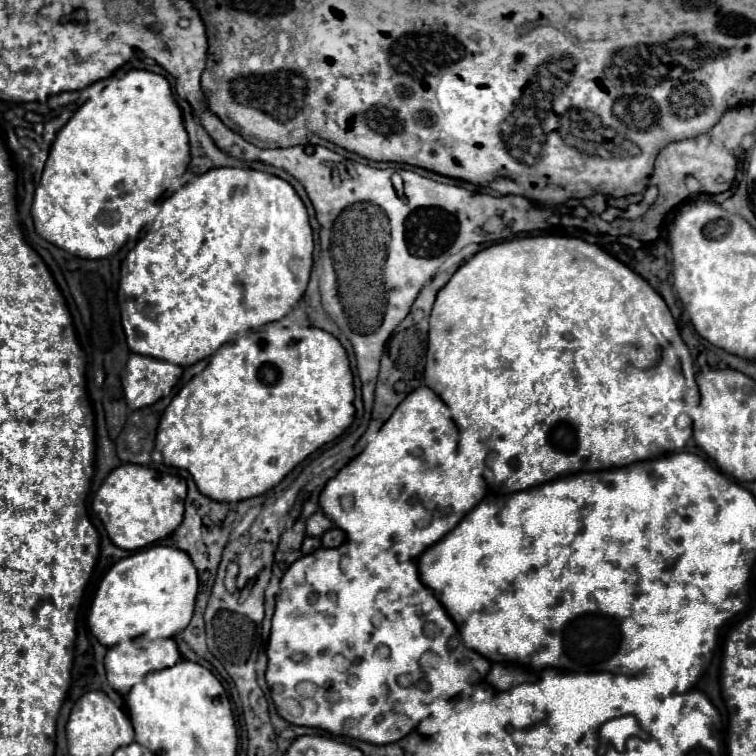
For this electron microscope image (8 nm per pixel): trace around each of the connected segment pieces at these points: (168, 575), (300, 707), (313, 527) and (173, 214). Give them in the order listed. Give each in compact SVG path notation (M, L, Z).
M150 545L120 559L106 573L92 601L88 625L92 635L104 647L112 647L124 639L136 639L146 633L174 637L188 627L194 613L196 593L198 573L190 555L174 547Z
M342 545L338 549L318 549L310 555L300 557L290 565L290 569L284 573L280 581L280 597L276 601L276 611L272 617L272 631L270 631L270 643L268 643L268 671L266 671L266 683L270 687L270 697L276 705L276 711L282 719L286 719L292 725L304 725L304 727L316 727L324 729L332 735L360 739L372 745L388 745L394 741L400 741L406 737L412 729L418 727L418 723L428 715L428 705L434 701L450 701L456 693L470 689L470 685L480 683L486 679L490 671L490 663L474 653L472 649L458 647L454 651L448 649L448 639L454 635L458 637L456 625L442 607L442 603L426 589L418 577L416 563L410 561L404 553L394 551L382 551L374 557L352 557L354 553L348 551L348 545Z
M318 511L312 517L308 517L308 521L306 521L306 535L308 537L322 537L330 527L332 527L332 521L322 511Z
M220 167L206 171L204 175L198 175L192 183L186 183L182 189L178 189L172 197L160 201L156 205L156 209L140 213L138 215L138 207L132 201L132 195L122 195L120 201L124 203L124 225L126 225L126 239L136 239L136 243L132 245L132 251L128 251L126 259L124 259L124 273L120 277L120 289L118 289L118 297L122 297L122 327L128 339L128 347L134 353L142 353L142 355L150 355L150 357L158 357L176 365L194 365L194 363L209 358L218 353L218 349L226 343L236 341L242 333L246 331L256 331L256 329L244 329L240 331L240 323L236 323L232 319L232 303L234 299L242 299L238 301L240 305L244 301L248 301L250 297L302 297L306 291L310 279L310 269L312 269L312 249L314 249L314 237L312 237L312 227L310 227L309 216L302 199L296 195L296 191L292 189L290 183L286 183L284 179L264 173L264 171L254 171L254 169L236 168L236 167Z

